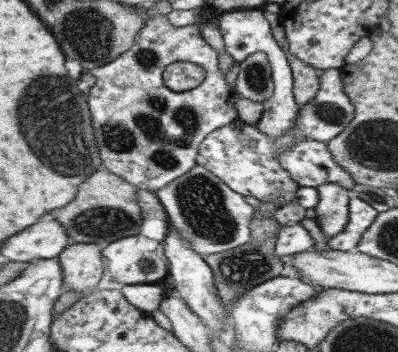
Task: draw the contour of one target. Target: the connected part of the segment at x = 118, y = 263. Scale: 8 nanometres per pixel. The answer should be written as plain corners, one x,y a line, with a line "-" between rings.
141,234
108,244
103,257
105,270
123,285
154,284
169,275
163,243

